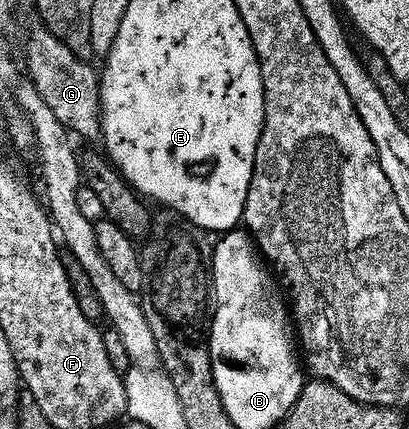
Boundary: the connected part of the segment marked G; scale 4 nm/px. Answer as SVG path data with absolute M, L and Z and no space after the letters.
M38 26L26 44L24 68L26 72L30 71L29 83L34 85L48 110L52 110L52 114L56 114L60 123L75 137L83 136L86 140L97 141L102 135L100 76L96 68L94 72L92 65L93 63L76 58L76 54L72 54L64 42L60 42L42 26Z

